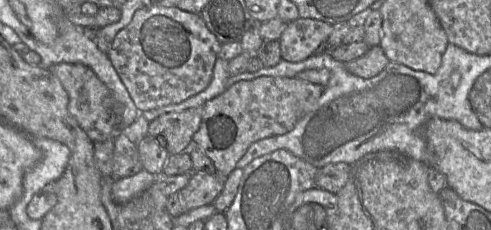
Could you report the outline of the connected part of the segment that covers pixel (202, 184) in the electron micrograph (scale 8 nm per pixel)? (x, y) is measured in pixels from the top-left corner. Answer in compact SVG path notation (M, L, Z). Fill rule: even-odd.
M192 173L188 184L180 191L187 210L212 204L222 192L224 177L208 173Z

